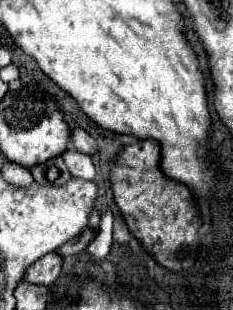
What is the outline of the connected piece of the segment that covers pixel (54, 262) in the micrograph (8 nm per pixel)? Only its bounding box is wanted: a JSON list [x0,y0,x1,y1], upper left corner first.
[25,254,61,286]

